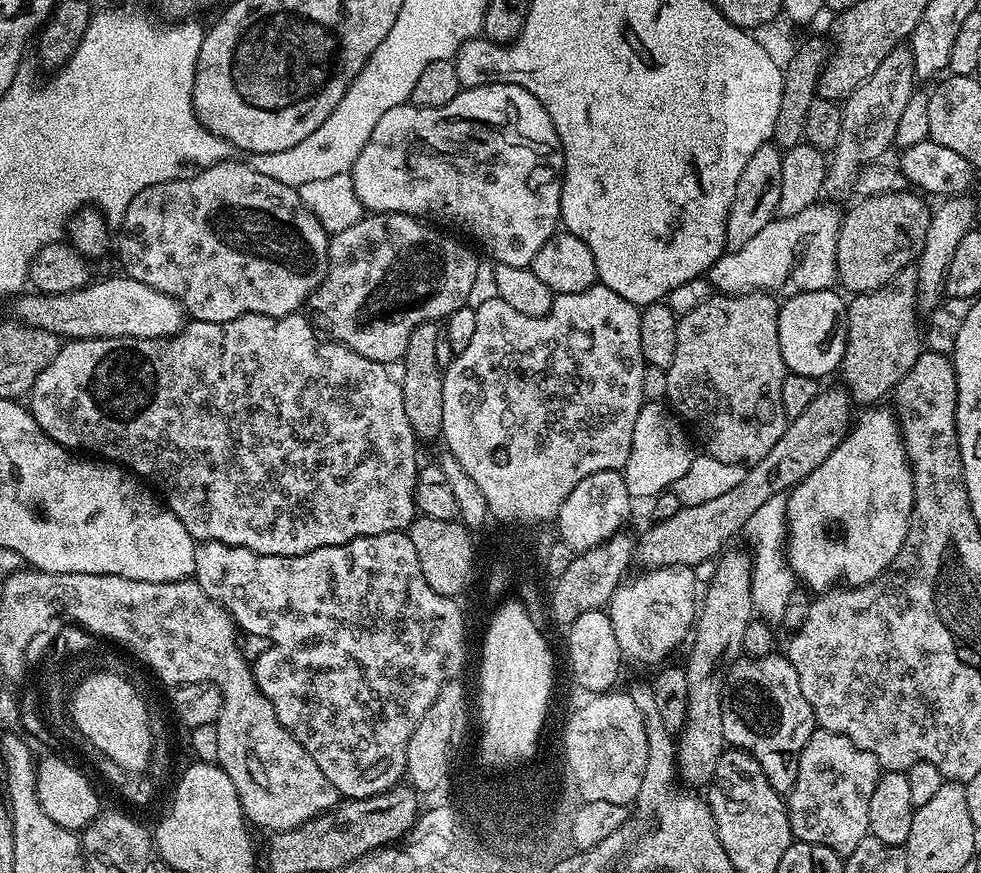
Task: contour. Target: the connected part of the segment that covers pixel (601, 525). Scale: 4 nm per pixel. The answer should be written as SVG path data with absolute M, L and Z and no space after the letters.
M602 470L598 474L590 474L590 478L582 478L582 482L578 482L578 486L566 494L566 502L562 502L554 528L563 544L579 554L599 544L607 544L611 536L621 531L632 512L632 504L634 498L628 493L623 475Z

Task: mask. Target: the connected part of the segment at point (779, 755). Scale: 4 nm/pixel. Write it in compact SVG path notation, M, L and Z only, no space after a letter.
M784 654L738 658L724 677L724 689L720 701L725 741L731 747L741 748L743 752L750 753L758 762L758 766L762 766L762 774L766 774L766 782L770 782L773 790L786 794L798 778L798 758L802 746L806 746L810 734L818 727L814 710L810 702L806 702L806 694L802 694L802 682L798 682L798 670L794 670L794 666Z

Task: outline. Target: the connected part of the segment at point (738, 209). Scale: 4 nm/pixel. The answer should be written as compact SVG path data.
M769 142L758 146L754 154L750 154L750 162L738 177L738 186L734 186L734 202L730 202L730 214L726 222L725 249L729 252L742 250L750 238L775 220L778 215L778 197L782 194L782 158L784 152L775 144Z

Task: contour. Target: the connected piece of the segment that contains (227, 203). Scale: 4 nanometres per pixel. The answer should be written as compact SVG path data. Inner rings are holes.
M239 159L224 160L209 168L201 168L195 174L179 180L162 182L158 186L150 186L138 194L126 206L124 219L118 225L120 237L115 237L114 252L120 255L123 275L134 278L146 286L154 286L162 294L174 298L182 305L185 313L193 320L202 322L230 322L234 318L244 316L248 312L266 314L267 316L291 316L299 313L308 303L309 296L326 278L328 273L328 242L329 232L323 228L318 218L300 203L297 189L286 186L274 178L266 178L266 174L258 174L252 169L251 163L239 164Z

